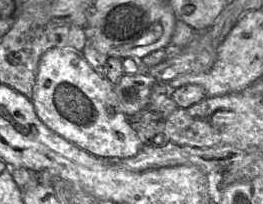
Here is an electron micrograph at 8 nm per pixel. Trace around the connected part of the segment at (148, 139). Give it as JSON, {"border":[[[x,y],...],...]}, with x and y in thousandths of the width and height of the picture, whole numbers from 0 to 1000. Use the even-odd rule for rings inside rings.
{"border":[[[567,534],[490,574],[525,672],[544,711],[620,716],[643,696],[627,657],[627,583],[616,569]]]}

